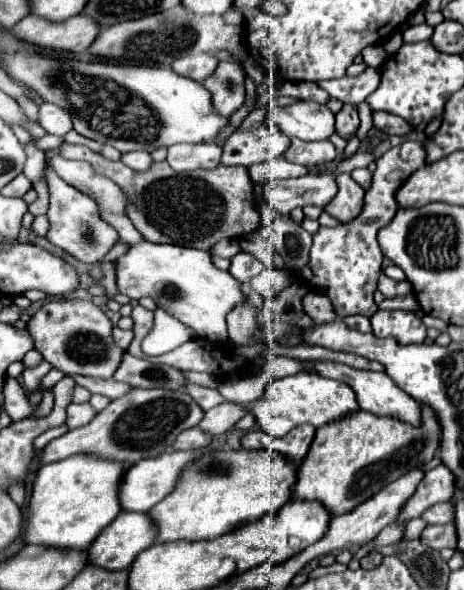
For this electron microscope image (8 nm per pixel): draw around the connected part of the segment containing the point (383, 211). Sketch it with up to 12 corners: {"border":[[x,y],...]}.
{"border":[[406,140],[376,160],[356,220],[314,234],[308,286],[326,288],[338,316],[378,310],[384,254],[376,232],[394,192],[426,160]]}

